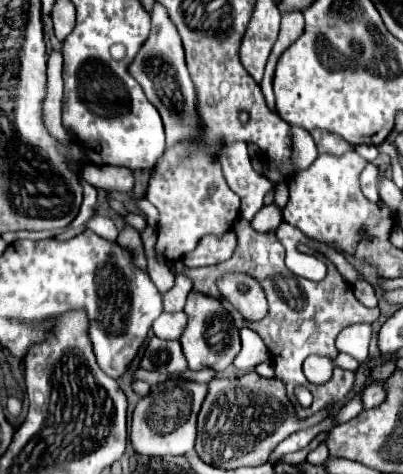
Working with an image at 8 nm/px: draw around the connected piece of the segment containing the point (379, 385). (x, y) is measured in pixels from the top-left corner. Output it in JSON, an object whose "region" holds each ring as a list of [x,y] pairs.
{"region":[[[385,379],[373,381],[373,383],[371,383],[369,387],[365,387],[365,391],[363,391],[363,403],[365,403],[365,409],[381,405],[381,403],[385,401],[385,395],[387,395]]]}

